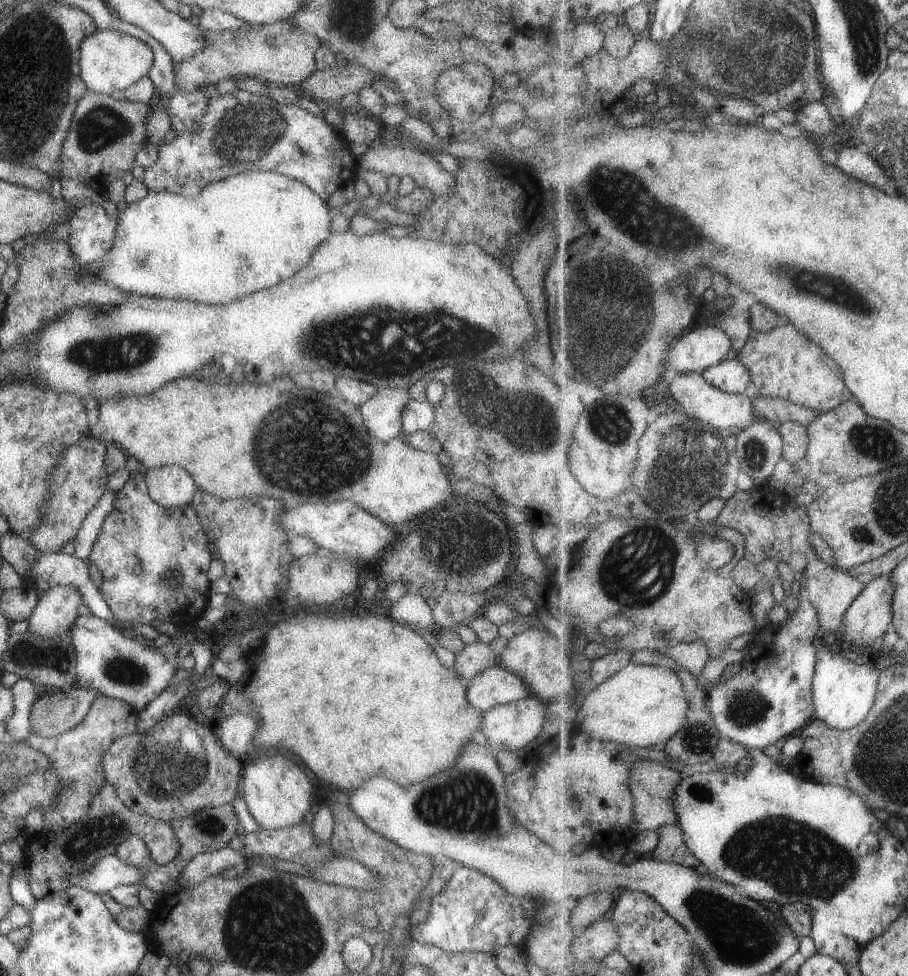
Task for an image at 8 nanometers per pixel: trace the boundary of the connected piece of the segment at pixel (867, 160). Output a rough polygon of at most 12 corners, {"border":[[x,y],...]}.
{"border":[[862,148],[837,153],[847,174],[885,186],[890,178],[882,163]]}

